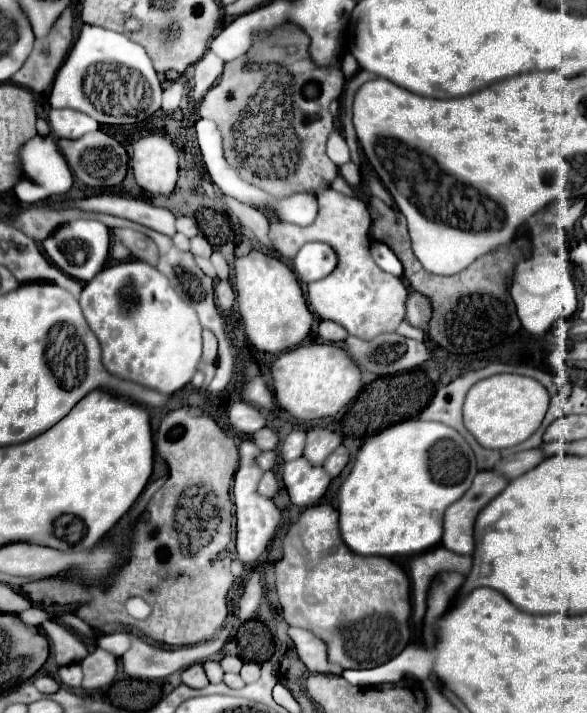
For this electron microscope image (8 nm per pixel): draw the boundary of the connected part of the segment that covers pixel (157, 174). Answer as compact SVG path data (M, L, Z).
M151 134L135 142L131 168L137 186L149 194L171 194L177 182L179 154L167 136Z

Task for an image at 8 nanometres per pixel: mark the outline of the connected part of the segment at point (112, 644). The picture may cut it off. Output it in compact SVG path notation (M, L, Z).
M103 634L99 636L97 646L121 658L131 648L131 636L129 634Z

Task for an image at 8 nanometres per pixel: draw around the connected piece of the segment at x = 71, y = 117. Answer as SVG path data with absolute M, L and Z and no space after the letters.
M51 110L49 112L49 126L51 126L51 134L55 138L79 138L81 134L93 132L99 128L97 120L93 120L91 116L77 112L77 110Z

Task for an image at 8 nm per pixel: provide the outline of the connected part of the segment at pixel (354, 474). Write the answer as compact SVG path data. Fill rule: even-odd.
M405 420L405 422L399 422L395 426L389 426L387 430L371 436L359 450L355 462L353 462L353 468L349 472L349 476L345 478L345 482L341 484L339 488L339 532L341 532L341 538L343 542L349 546L349 550L353 550L355 554L361 554L361 556L387 556L387 558L397 558L397 556L411 556L411 554L419 554L419 552L425 552L425 550L431 550L435 548L439 542L441 542L441 534L443 534L443 512L449 504L457 502L471 486L473 478L477 474L477 466L475 466L475 454L471 450L471 446L465 442L465 438L451 426L447 424L441 424L441 422L425 422L425 420Z

